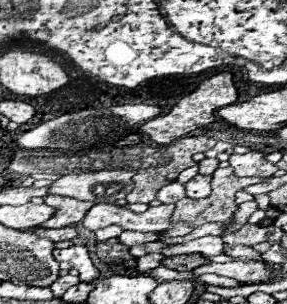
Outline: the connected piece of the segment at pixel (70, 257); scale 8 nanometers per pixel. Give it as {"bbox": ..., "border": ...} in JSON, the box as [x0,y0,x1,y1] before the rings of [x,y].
{"bbox":[53,244,99,282],"border":[[[73,244],[69,248],[55,250],[53,256],[59,262],[61,270],[77,270],[81,282],[93,282],[95,278],[99,278],[99,270],[93,266],[89,250],[83,244]]]}

